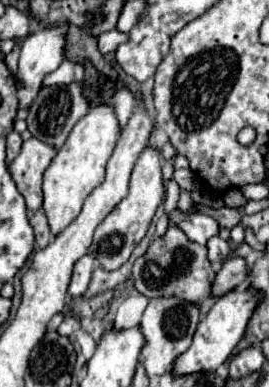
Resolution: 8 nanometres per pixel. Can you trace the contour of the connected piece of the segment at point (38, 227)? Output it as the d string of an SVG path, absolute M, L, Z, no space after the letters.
M39 209L37 213L33 213L33 215L29 217L29 223L31 223L33 233L35 233L35 251L47 247L49 241L53 239L53 235L51 235L51 231L49 231L49 225L47 225L47 219L45 219L43 209Z

